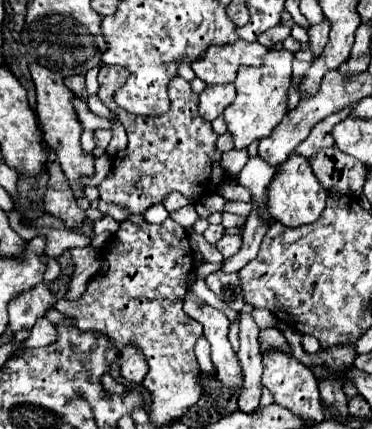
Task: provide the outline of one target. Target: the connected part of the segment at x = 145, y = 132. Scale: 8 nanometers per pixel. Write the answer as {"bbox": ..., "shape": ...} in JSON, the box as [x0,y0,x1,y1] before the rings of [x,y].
{"bbox":[98,66,226,214],"shape":[[[102,66],[98,82],[100,100],[118,114],[120,124],[128,134],[128,146],[120,150],[112,160],[112,174],[98,186],[100,198],[114,202],[132,214],[144,214],[146,208],[162,201],[164,188],[173,188],[186,198],[200,200],[214,194],[226,180],[226,172],[220,166],[220,152],[214,148],[216,134],[210,122],[202,120],[198,114],[198,96],[192,92],[190,84],[180,76],[172,78],[168,88],[170,110],[156,118],[144,118],[120,110],[112,98],[120,86],[124,86],[128,70],[122,66]]]}

